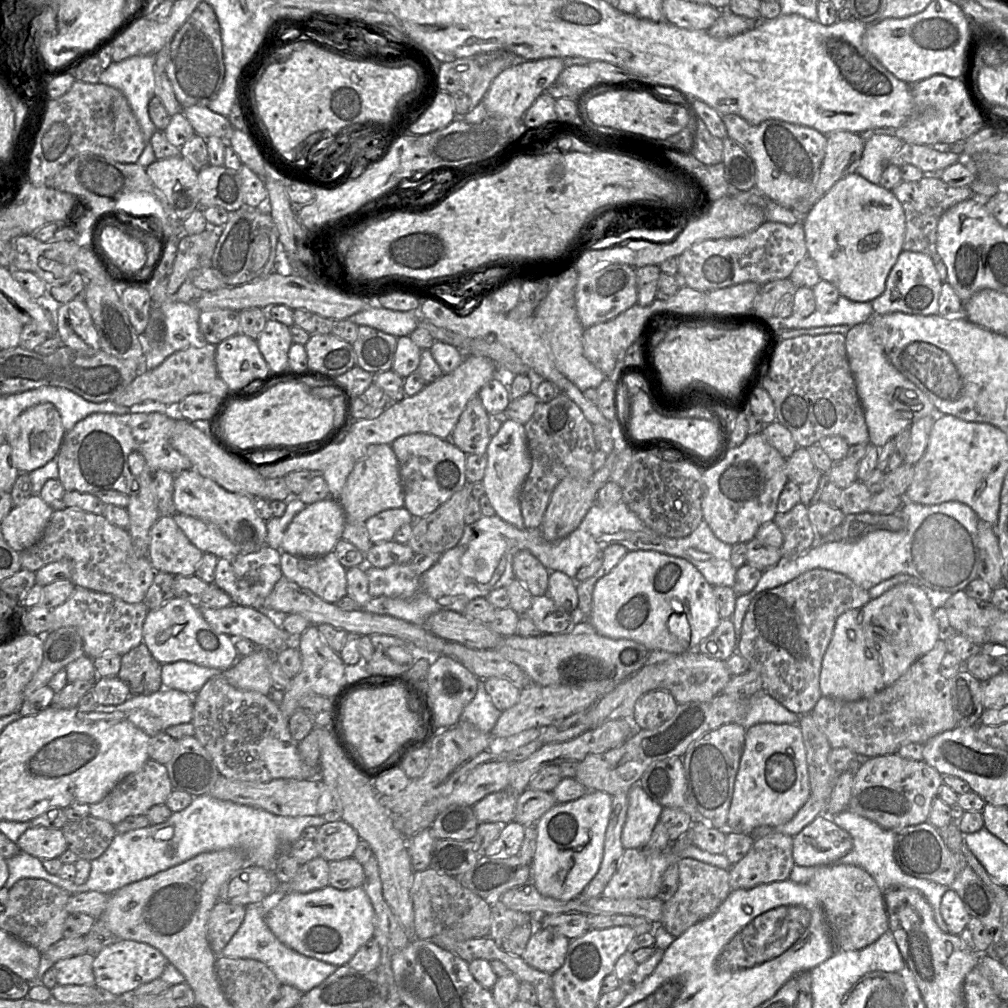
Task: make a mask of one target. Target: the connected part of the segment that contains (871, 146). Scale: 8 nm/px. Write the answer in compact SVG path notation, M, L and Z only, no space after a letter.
M875 128L860 135L865 137L865 145L856 173L874 184L879 184L889 159L904 143L895 136L893 128Z

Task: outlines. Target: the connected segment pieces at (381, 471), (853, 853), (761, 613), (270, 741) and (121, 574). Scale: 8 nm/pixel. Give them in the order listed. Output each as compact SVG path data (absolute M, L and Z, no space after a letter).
M377 444L361 458L347 477L339 496L346 522L365 523L370 517L388 509L404 507L404 490L399 463L391 444Z
M848 810L830 818L837 826L847 831L853 838L852 850L836 863L851 864L863 868L875 879L878 886L883 891L898 887L918 890L932 907L934 918L939 928L945 933L950 933L941 914L941 901L944 894L949 889L949 886L931 880L917 878L904 872L896 862L894 856L894 846L897 838L895 832L885 829L872 820Z
M812 569L752 599L743 620L738 653L748 660L750 670L759 673L763 691L797 715L809 714L822 697L822 661L837 618L869 601L868 591L847 576L826 569Z
M212 677L193 696L193 717L191 723L194 727L194 737L210 754L219 773L228 779L265 783L275 779L309 780L319 777L319 768L311 768L301 760L297 748L297 744L299 742L295 742L290 735L288 729L288 719L282 714L279 706L270 700L266 695L262 695L254 691L241 690L227 683L222 677Z
M80 508L54 510L40 540L20 552L21 567L33 572L61 559L74 562L71 581L76 587L110 594L131 604L143 602L156 573L148 557L135 554L127 530L111 524L103 515Z

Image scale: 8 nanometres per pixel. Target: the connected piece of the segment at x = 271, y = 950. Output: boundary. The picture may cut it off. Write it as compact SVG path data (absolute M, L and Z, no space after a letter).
M285 885L261 902L254 902L245 906L245 918L237 932L229 943L222 950L220 956L228 958L255 959L267 965L275 974L282 985L293 986L300 991L307 993L320 985L327 977L337 970L337 966L304 956L283 944L270 930L265 922L265 915L286 893Z

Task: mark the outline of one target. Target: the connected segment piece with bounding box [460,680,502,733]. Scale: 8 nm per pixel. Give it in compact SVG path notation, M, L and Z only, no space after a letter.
M479 680L476 695L464 708L460 721L473 724L483 733L491 733L501 713L487 694L483 680Z

